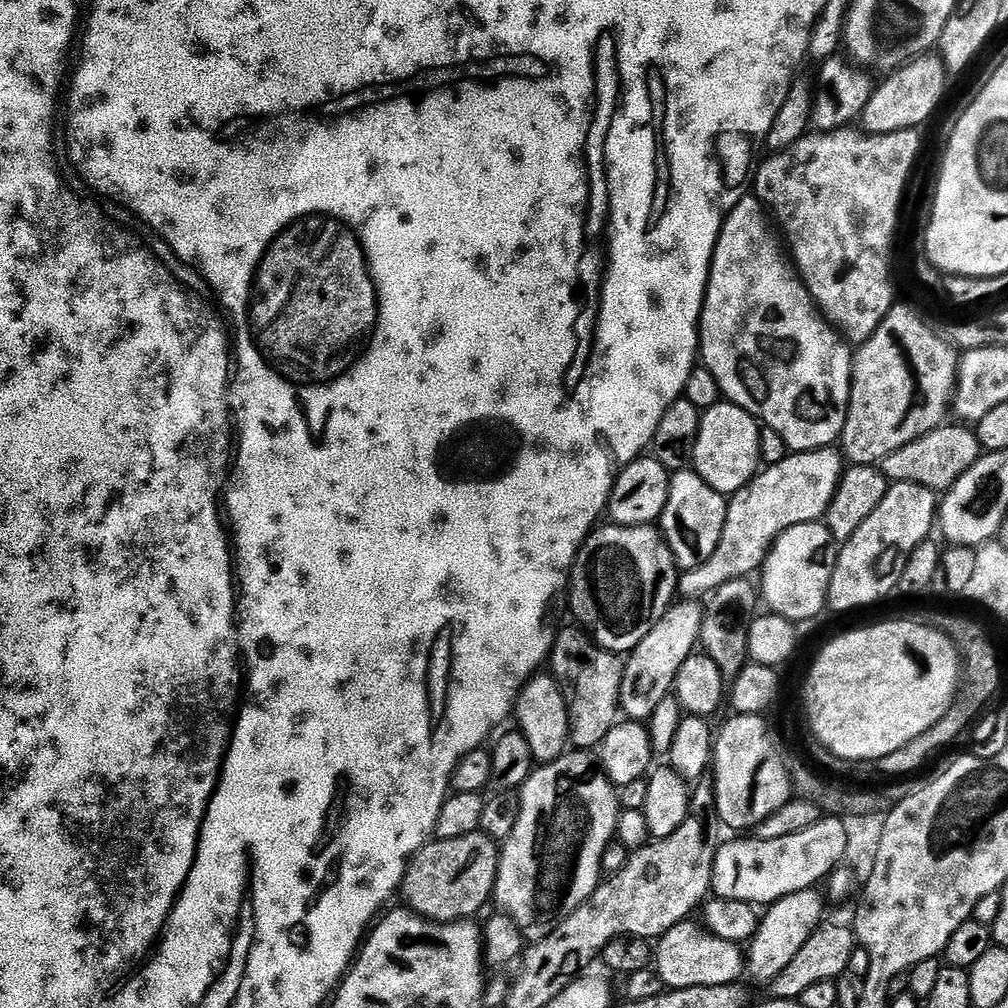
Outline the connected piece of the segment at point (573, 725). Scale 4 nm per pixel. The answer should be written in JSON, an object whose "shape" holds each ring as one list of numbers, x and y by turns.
{"shape":[[571,626,564,633,555,637,550,657,551,675,555,676,560,684,560,689,568,699,568,727,570,729,570,740,577,749,592,750,602,741,604,735,618,722,620,712,620,687,624,677,625,661,617,653,607,652,600,647,587,631,579,627]]}

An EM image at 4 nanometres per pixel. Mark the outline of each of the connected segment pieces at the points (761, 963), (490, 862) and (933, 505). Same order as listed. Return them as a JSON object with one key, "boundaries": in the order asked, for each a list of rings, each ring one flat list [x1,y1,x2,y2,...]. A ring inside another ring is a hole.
{"boundaries":[[[807,888,767,905,765,912,768,913,765,916,763,913,762,919,757,923,756,934,746,948,746,976,768,986,782,974,786,966,794,962,810,934,814,934,822,923,820,915,824,912,826,902,818,893,819,891]],[[483,831,466,834,464,837,449,840,433,839,424,845,415,856,411,857,408,870,404,873,402,896,405,896,407,907,417,916,423,916,438,924,455,924,468,922,484,908,484,903,493,899,496,890,496,875,500,865,500,848,497,841]],[[893,483,886,498,878,502,874,514,870,514,870,518,866,518,866,522,862,522,862,526,858,526,858,530,854,530,854,534,843,541,836,557,836,569,828,587,827,607,833,608,836,612,852,612,855,608,868,608,871,604,878,603,883,596,895,593,902,578,902,570,906,570,910,554,914,554,916,547,933,535,937,520,937,493,930,491,926,486]]]}

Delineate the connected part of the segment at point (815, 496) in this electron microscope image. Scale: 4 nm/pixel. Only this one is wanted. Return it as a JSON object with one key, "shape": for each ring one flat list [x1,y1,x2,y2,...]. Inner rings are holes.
{"shape":[[819,451,788,454,784,460,757,472,742,491,731,497,718,550,714,550,714,554,706,557,697,568,679,577,679,595,684,598,707,597,726,582,751,577,751,572,759,573,776,545,777,536,790,530,790,526,823,521,832,499,836,497,842,475,842,468,836,465,835,458,824,455,828,454]]}

